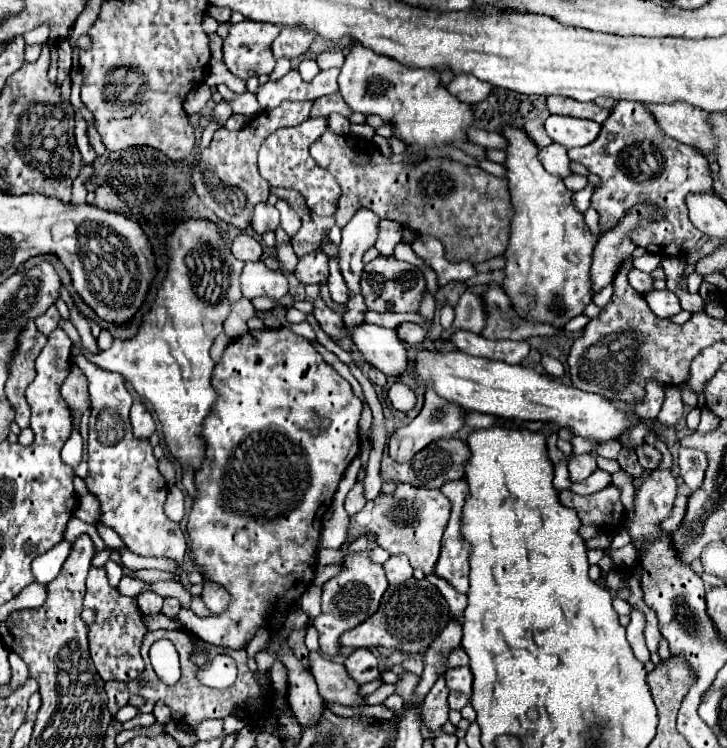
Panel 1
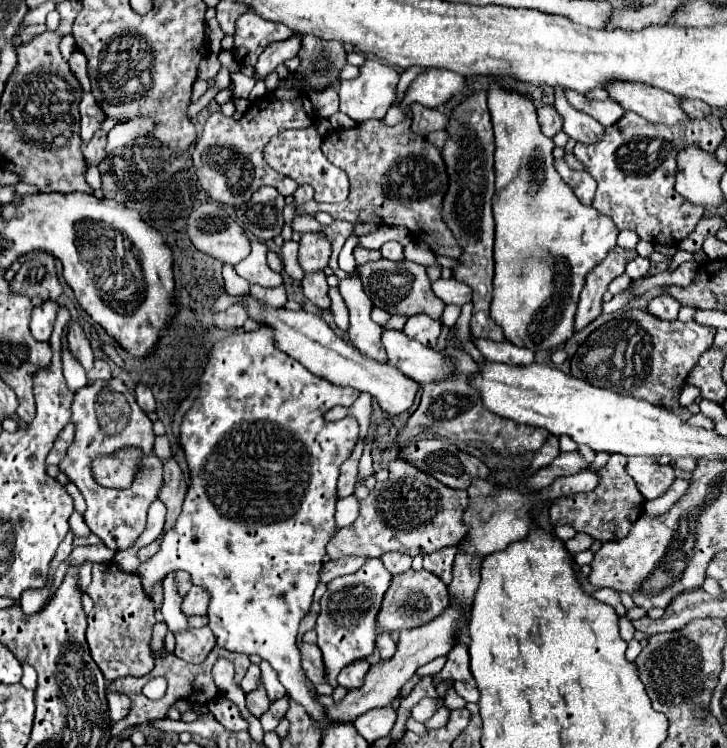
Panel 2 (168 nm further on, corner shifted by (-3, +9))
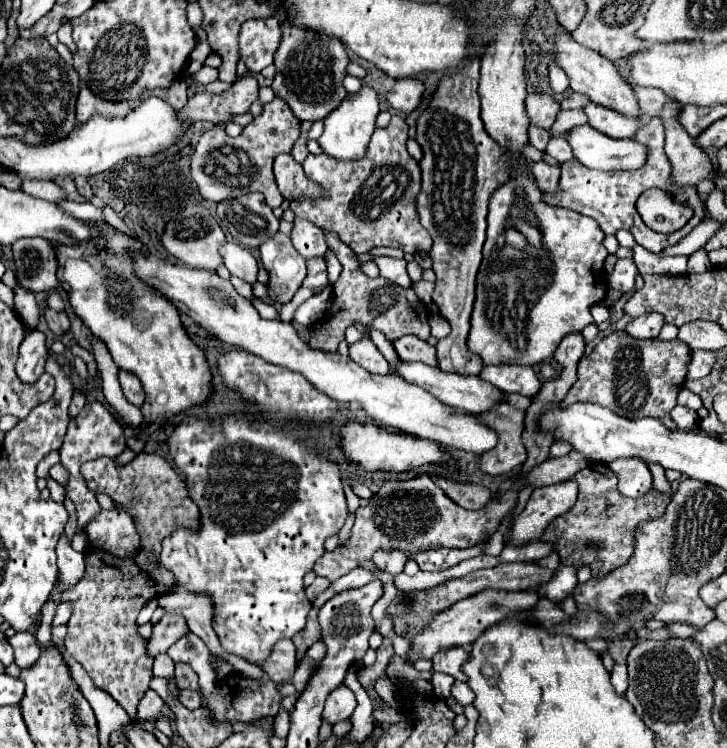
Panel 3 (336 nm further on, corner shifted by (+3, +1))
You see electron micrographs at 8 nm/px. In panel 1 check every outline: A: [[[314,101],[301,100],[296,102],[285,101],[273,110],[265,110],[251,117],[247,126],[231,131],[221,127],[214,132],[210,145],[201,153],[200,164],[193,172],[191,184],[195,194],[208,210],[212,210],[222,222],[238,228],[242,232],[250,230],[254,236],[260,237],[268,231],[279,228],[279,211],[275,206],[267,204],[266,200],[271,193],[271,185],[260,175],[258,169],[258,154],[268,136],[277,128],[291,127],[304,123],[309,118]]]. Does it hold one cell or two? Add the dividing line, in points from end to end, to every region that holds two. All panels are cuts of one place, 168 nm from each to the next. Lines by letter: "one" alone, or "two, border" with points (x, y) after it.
A: two, border (265, 203), (260, 202), (253, 209), (250, 229)

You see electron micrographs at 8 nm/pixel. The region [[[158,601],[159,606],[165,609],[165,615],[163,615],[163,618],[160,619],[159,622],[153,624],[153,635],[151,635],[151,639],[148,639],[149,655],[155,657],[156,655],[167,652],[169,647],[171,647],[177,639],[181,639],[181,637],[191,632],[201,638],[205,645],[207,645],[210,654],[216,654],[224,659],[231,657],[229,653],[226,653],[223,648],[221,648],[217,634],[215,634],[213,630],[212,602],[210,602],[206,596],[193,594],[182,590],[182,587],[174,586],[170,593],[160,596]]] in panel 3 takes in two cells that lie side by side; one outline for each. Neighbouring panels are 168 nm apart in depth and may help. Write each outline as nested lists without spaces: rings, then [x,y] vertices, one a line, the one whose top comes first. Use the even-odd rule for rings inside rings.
[[[174,586],[170,593],[160,596],[158,601],[165,612],[180,613],[185,617],[189,632],[201,638],[210,654],[216,654],[224,659],[231,657],[221,648],[217,634],[213,630],[212,602],[206,596],[193,594],[182,590],[182,587]]]
[[[165,612],[163,618],[153,624],[152,629],[153,635],[151,635],[151,639],[148,639],[148,652],[152,657],[167,652],[177,639],[181,639],[189,633],[185,617],[174,612]]]

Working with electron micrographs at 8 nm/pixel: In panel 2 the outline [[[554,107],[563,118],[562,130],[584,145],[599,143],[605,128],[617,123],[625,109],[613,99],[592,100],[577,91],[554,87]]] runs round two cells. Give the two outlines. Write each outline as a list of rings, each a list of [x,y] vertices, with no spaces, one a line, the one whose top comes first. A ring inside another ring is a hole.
[[[554,87],[554,107],[563,118],[562,130],[571,139],[584,145],[599,143],[605,128],[593,117],[571,106],[564,95],[565,91],[564,87]]]
[[[566,90],[564,95],[571,106],[599,121],[603,125],[603,128],[617,123],[625,114],[625,109],[610,98],[592,100],[592,98],[587,98],[585,94],[572,90]]]

